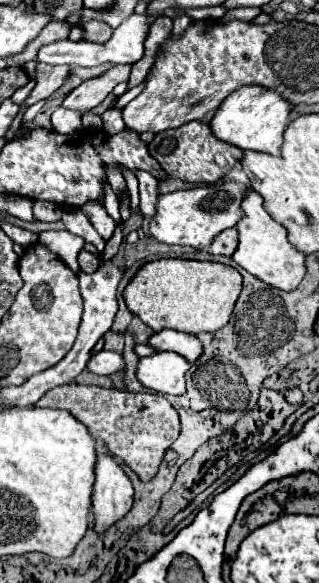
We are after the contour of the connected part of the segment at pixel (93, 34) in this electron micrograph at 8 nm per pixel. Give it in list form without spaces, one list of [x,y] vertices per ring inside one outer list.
[[[88,19],[84,25],[82,25],[82,39],[84,41],[106,41],[110,39],[112,35],[112,27],[108,27],[108,23],[102,23],[100,19]]]

